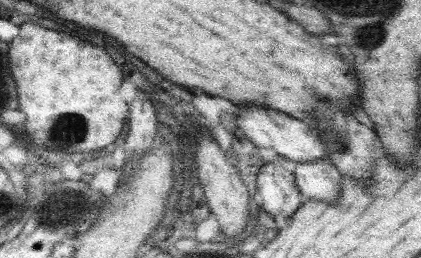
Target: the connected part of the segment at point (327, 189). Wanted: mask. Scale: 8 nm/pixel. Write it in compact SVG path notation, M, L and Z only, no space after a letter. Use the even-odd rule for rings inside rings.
M329 160L295 163L293 180L304 200L331 204L339 194L341 173Z

